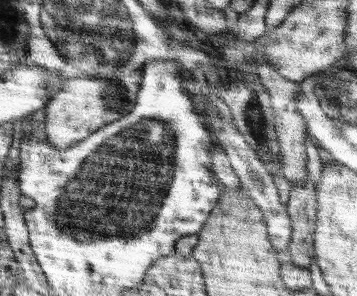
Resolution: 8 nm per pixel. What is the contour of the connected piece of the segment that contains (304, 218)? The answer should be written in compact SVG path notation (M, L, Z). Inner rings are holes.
M310 178L299 186L290 188L286 204L290 216L292 235L287 250L286 260L300 267L308 268L316 259L314 235L316 230L316 186Z

